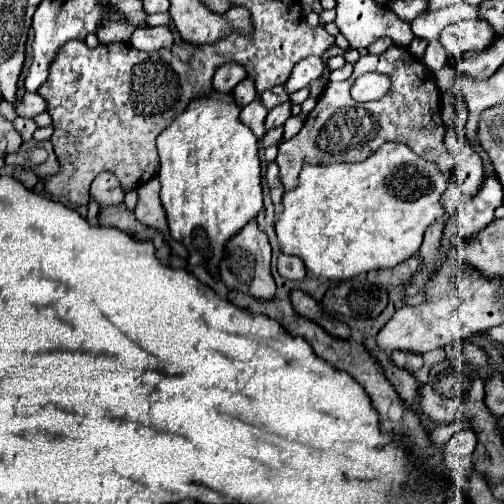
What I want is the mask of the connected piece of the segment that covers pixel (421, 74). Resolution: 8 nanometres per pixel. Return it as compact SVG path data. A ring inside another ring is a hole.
M392 44L384 54L364 54L354 64L354 72L342 84L326 84L316 108L308 114L302 130L288 142L280 144L278 166L286 190L294 188L304 164L334 164L334 162L362 162L374 154L384 142L402 142L414 154L434 162L444 176L456 168L456 156L446 146L446 128L440 118L442 102L436 76L420 60L410 56L406 48ZM366 72L382 72L390 76L390 90L372 102L356 102L350 96L352 82Z

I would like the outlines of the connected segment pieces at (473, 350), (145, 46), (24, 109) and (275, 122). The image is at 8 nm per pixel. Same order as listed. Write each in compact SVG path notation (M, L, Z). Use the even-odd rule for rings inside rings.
M470 342L464 344L464 356L466 356L474 366L484 366L484 364L486 364L486 354L484 354L480 348L476 348L474 344L470 344Z
M142 26L142 28L136 28L130 38L130 44L144 52L170 48L172 42L174 38L168 26Z
M26 92L18 102L16 102L16 114L18 116L26 116L26 118L34 118L36 114L44 112L44 98L32 92Z
M284 102L284 104L280 104L280 106L274 106L270 112L268 112L268 116L266 116L266 128L268 130L272 130L272 128L276 128L276 126L282 126L288 118L290 118L290 102Z

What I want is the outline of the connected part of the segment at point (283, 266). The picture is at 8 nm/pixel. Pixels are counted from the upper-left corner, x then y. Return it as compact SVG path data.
M280 254L278 256L278 274L286 280L302 280L306 276L306 268L298 256Z

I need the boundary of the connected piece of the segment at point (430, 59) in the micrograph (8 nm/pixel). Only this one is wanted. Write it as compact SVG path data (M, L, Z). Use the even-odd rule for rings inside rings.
M424 52L424 64L428 68L442 68L446 52Z

